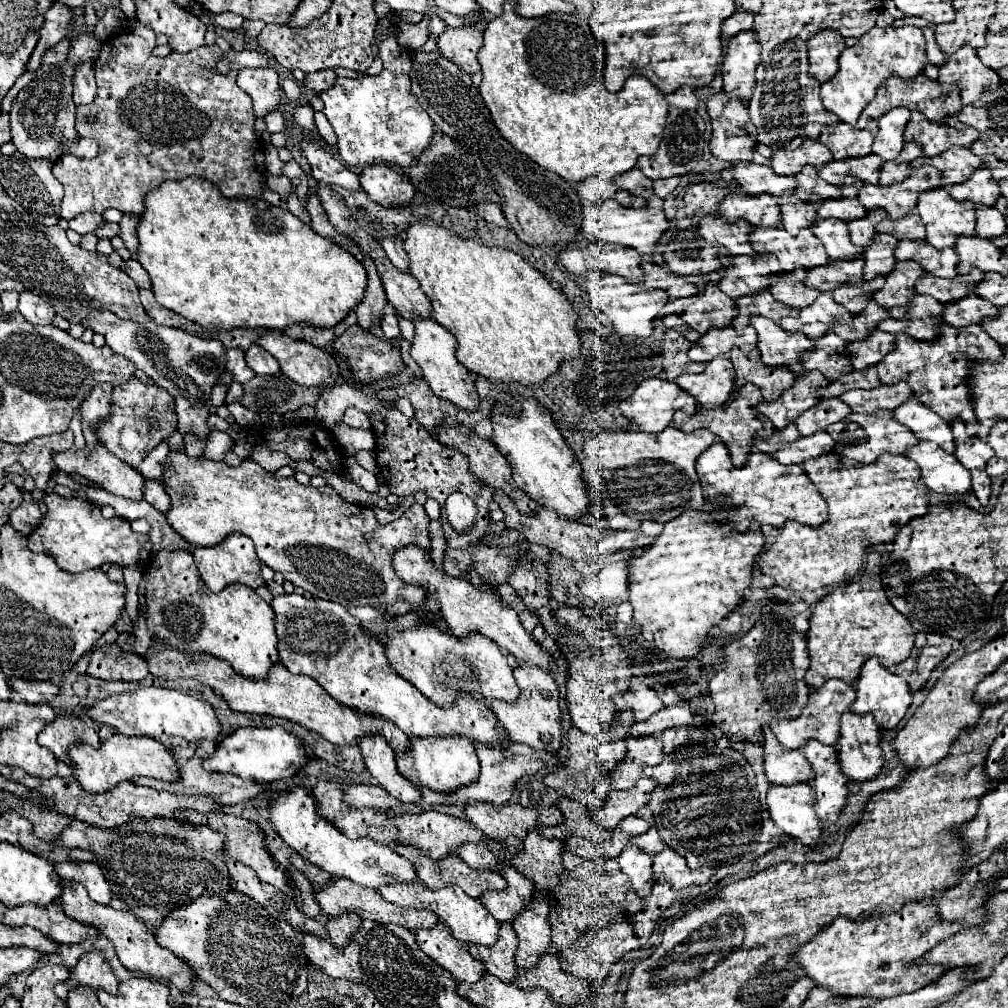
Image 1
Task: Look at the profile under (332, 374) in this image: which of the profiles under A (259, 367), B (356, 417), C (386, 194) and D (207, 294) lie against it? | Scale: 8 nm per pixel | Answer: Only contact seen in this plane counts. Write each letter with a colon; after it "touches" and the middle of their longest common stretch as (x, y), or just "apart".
A: touches (271, 355)
B: apart
C: apart
D: touches (271, 329)

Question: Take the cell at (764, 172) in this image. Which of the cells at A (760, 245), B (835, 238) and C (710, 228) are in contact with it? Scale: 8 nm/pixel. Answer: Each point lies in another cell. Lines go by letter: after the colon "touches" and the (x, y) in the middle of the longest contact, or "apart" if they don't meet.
A: apart
B: apart
C: apart

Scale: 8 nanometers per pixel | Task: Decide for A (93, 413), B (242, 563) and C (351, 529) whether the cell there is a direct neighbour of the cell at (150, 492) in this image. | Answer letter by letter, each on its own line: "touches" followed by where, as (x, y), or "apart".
A: apart
B: apart
C: touches (167, 495)

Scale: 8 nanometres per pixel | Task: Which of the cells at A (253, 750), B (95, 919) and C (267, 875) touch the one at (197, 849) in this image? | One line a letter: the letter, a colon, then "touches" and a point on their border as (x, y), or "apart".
A: apart
B: touches (140, 918)
C: touches (222, 839)

